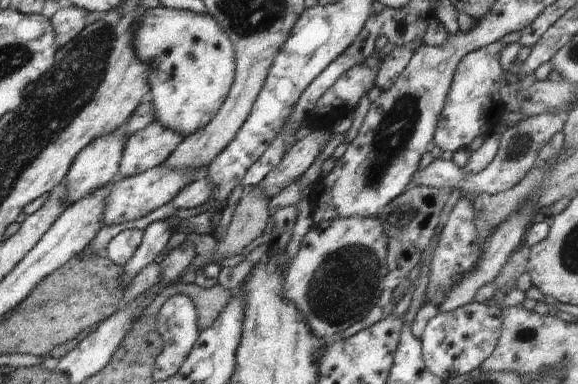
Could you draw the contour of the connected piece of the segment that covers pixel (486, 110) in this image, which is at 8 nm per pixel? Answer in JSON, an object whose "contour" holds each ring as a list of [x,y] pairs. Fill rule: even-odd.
{"contour":[[[500,40],[495,41],[470,52],[459,61],[432,140],[441,150],[455,153],[468,148],[476,136],[489,137],[502,122],[501,117],[506,109],[499,86],[505,71],[499,65],[499,58],[504,48]]]}

